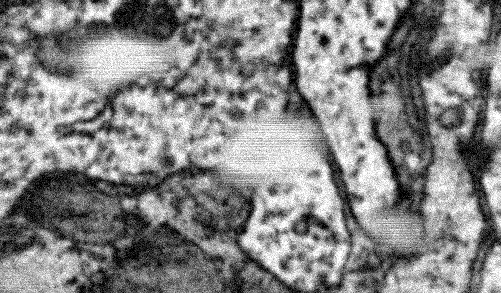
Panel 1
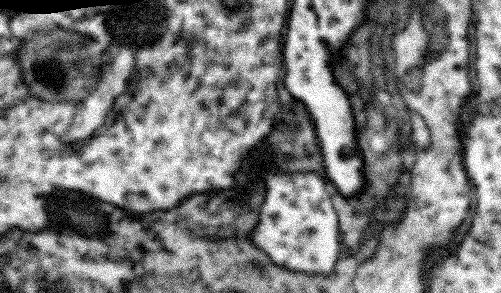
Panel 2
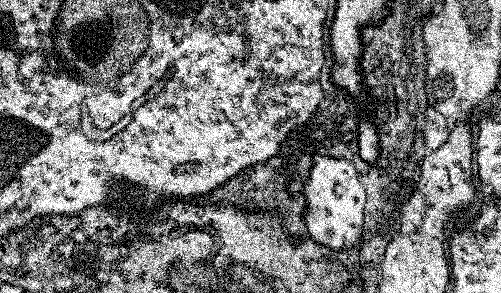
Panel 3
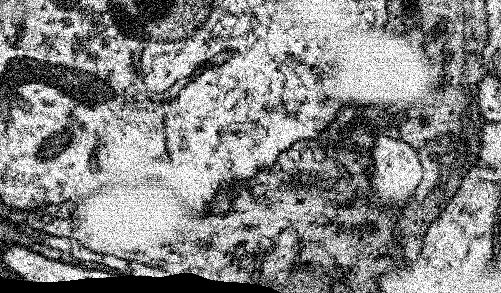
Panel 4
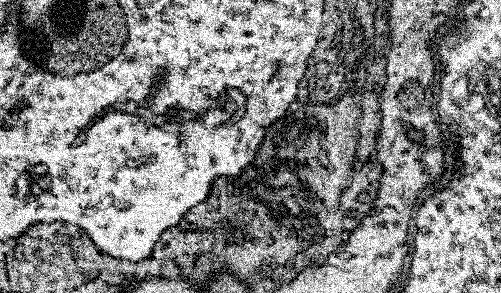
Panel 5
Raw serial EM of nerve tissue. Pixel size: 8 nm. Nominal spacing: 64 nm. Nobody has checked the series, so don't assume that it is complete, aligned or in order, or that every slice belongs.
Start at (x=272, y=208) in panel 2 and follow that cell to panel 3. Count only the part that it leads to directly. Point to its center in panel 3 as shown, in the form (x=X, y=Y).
(x=335, y=199)

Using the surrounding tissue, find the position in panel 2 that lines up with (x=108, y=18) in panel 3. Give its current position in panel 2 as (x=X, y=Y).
(x=66, y=50)

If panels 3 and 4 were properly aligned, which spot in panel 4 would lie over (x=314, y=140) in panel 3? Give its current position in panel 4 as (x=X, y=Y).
(x=363, y=111)

